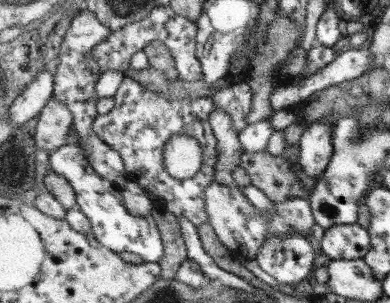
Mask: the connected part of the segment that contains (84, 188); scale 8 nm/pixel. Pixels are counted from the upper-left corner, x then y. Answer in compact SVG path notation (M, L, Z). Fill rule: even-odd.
M66 144L61 146L58 150L49 154L49 163L51 170L60 176L64 176L66 180L74 187L77 194L77 201L79 208L91 220L93 235L106 248L112 249L114 252L133 252L139 254L144 261L159 263L165 255L165 245L163 236L159 229L159 224L153 215L148 216L134 216L124 204L124 197L121 193L120 186L114 184L111 180L103 177L91 165L90 160L84 156L84 150L76 144Z

